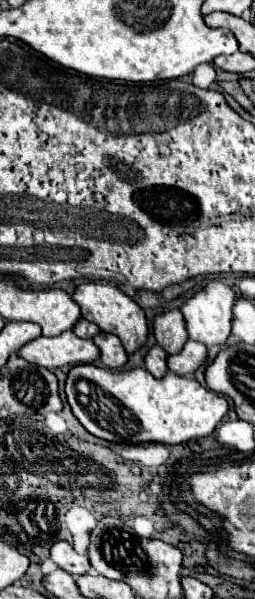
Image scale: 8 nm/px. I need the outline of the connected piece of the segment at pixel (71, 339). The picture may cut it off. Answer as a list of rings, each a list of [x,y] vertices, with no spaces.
[[[65,330],[55,338],[39,336],[17,352],[23,360],[55,370],[65,364],[87,364],[99,358],[99,348],[93,340],[83,340],[73,334],[73,330]]]

